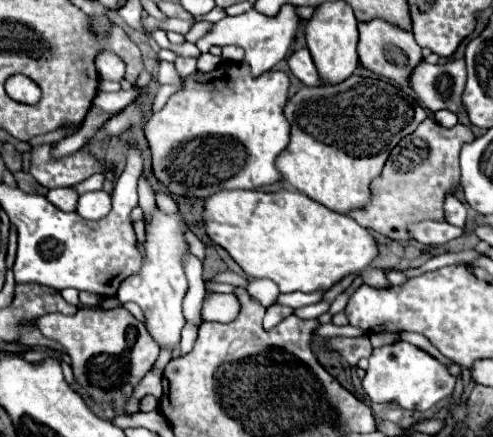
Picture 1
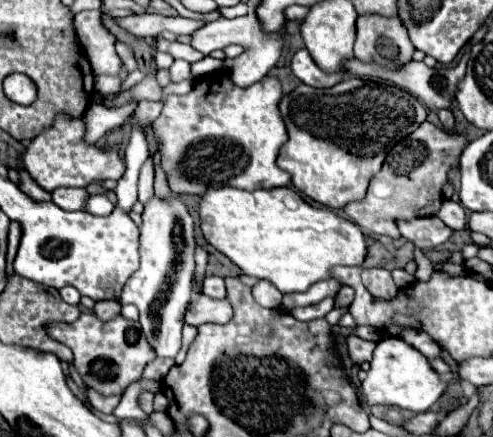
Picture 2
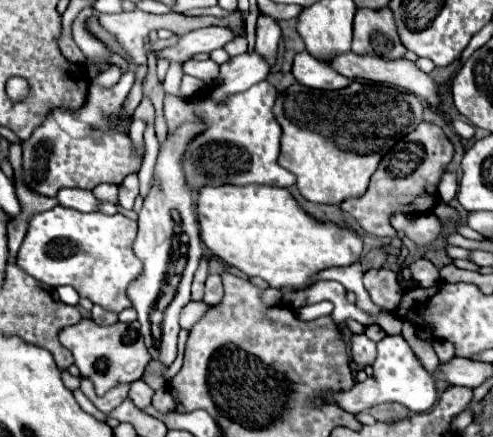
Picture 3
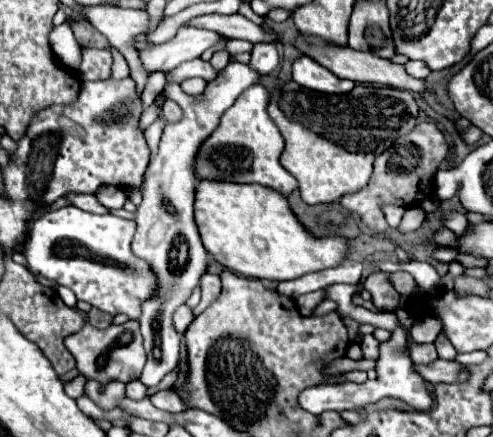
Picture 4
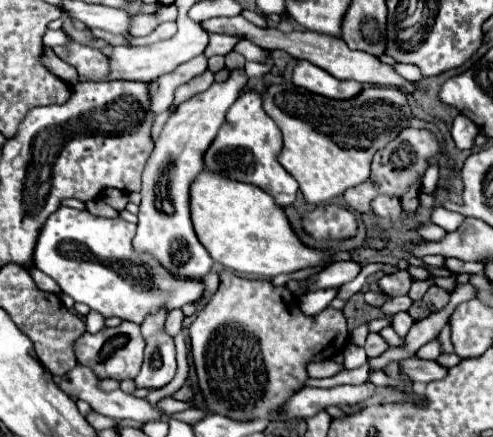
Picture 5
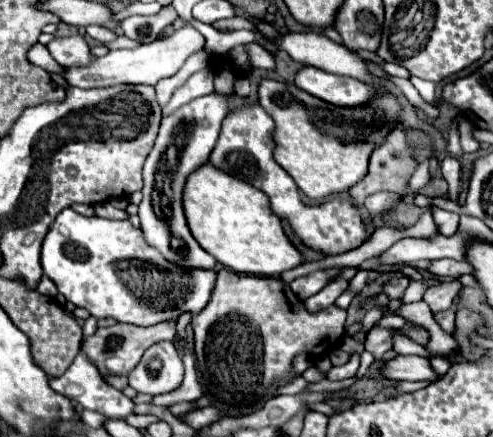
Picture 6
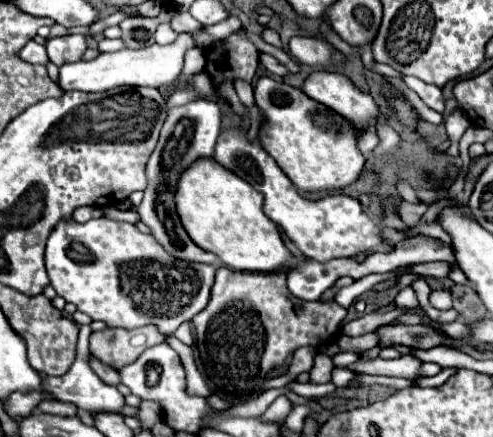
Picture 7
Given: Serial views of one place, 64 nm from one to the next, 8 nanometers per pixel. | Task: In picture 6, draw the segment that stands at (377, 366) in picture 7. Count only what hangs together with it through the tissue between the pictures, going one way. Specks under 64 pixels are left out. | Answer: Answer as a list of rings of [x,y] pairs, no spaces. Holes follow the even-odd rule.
[[[400,354],[384,364],[382,374],[384,374],[384,378],[390,378],[390,380],[410,380],[410,382],[436,380],[440,376],[430,366],[428,358],[422,358],[422,356],[400,356]]]

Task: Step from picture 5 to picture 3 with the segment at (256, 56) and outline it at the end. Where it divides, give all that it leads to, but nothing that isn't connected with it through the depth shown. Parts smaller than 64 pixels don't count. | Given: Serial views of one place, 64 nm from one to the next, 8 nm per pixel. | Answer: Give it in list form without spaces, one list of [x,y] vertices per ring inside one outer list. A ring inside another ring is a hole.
[[[236,38],[234,42],[228,42],[228,44],[224,46],[224,50],[226,50],[230,56],[238,56],[238,54],[244,54],[244,52],[248,50],[248,42]]]

